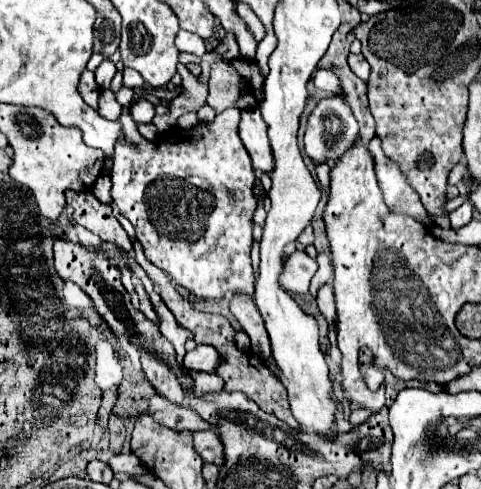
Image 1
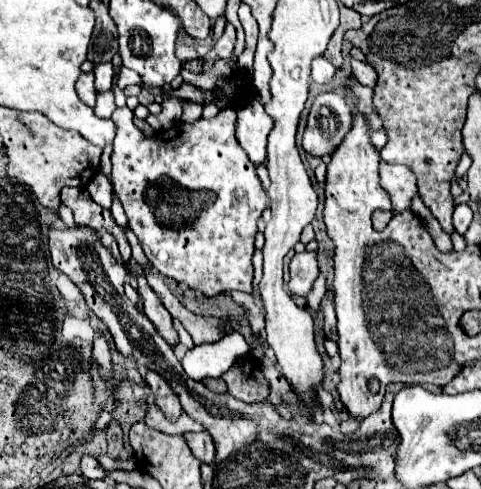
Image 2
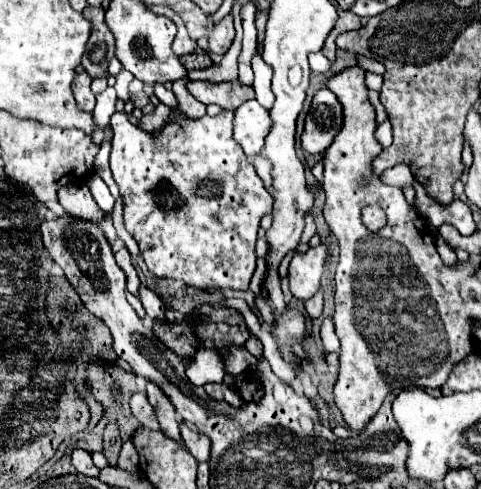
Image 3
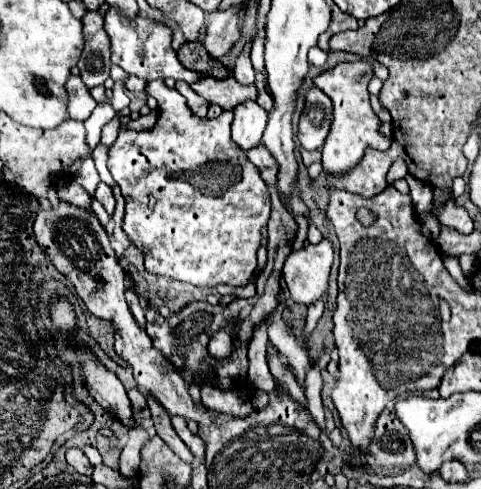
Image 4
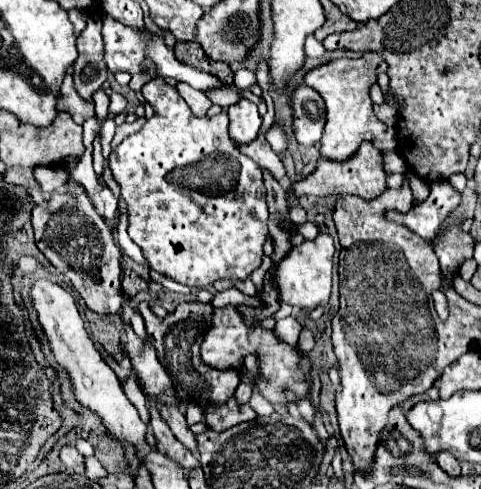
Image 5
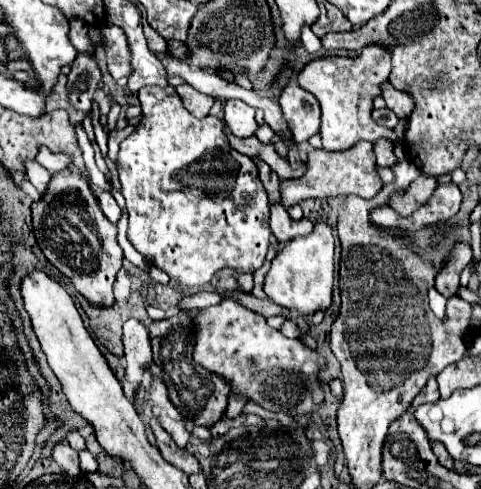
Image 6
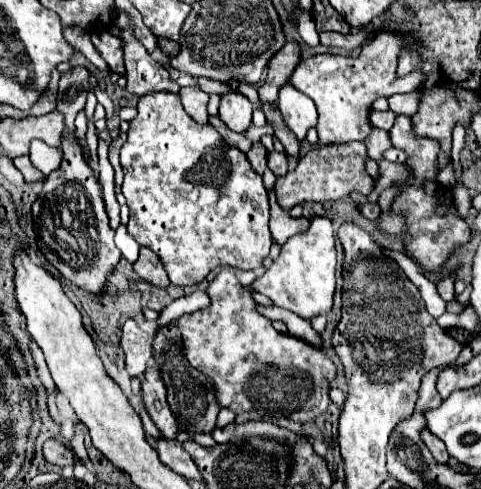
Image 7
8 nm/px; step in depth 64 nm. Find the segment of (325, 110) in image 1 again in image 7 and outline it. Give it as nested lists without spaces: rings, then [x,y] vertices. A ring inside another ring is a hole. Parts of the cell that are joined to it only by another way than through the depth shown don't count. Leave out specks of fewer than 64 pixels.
[[[286,84],[280,88],[278,108],[290,126],[290,130],[296,134],[300,142],[306,140],[306,134],[310,128],[316,126],[318,112],[314,106],[314,100],[304,96],[300,90],[296,90],[292,84]]]

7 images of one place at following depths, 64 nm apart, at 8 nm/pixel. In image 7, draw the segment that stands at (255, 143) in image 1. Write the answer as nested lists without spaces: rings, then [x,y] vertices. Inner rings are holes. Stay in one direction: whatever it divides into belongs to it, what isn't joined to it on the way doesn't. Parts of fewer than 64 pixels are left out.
[[[238,92],[224,94],[220,100],[220,120],[238,134],[244,134],[252,126],[252,104]]]

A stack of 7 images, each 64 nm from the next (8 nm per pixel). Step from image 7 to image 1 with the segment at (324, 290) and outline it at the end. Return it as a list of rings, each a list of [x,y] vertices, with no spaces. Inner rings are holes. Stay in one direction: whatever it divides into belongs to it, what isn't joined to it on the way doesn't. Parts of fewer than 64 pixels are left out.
[[[294,252],[284,260],[280,286],[292,294],[306,294],[310,288],[310,280],[316,274],[318,264],[306,252]]]

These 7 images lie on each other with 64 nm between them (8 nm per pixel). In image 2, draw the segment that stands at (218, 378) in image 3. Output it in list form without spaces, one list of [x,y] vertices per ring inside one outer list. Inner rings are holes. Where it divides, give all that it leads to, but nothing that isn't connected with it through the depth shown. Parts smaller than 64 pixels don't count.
[[[230,332],[228,338],[216,342],[216,344],[204,344],[204,346],[194,346],[188,350],[182,358],[182,368],[186,374],[194,380],[202,378],[220,378],[228,366],[250,352],[248,342],[240,332]]]

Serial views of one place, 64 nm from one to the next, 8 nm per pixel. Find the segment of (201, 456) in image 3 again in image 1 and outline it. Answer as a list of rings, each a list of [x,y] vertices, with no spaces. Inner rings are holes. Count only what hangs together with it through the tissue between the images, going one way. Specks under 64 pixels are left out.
[[[216,430],[194,432],[194,448],[206,462],[214,462],[218,466],[224,464],[224,446],[220,446],[220,436]]]

